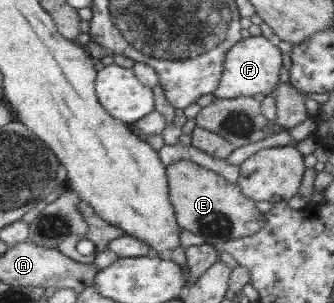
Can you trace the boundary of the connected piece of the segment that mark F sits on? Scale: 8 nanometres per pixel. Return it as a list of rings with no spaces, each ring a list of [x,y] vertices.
[[[251,36],[241,39],[228,52],[225,58],[225,72],[221,83],[212,94],[216,98],[238,98],[241,96],[254,97],[257,94],[273,96],[276,87],[280,84],[281,68],[283,68],[283,54],[276,44],[261,36]]]

